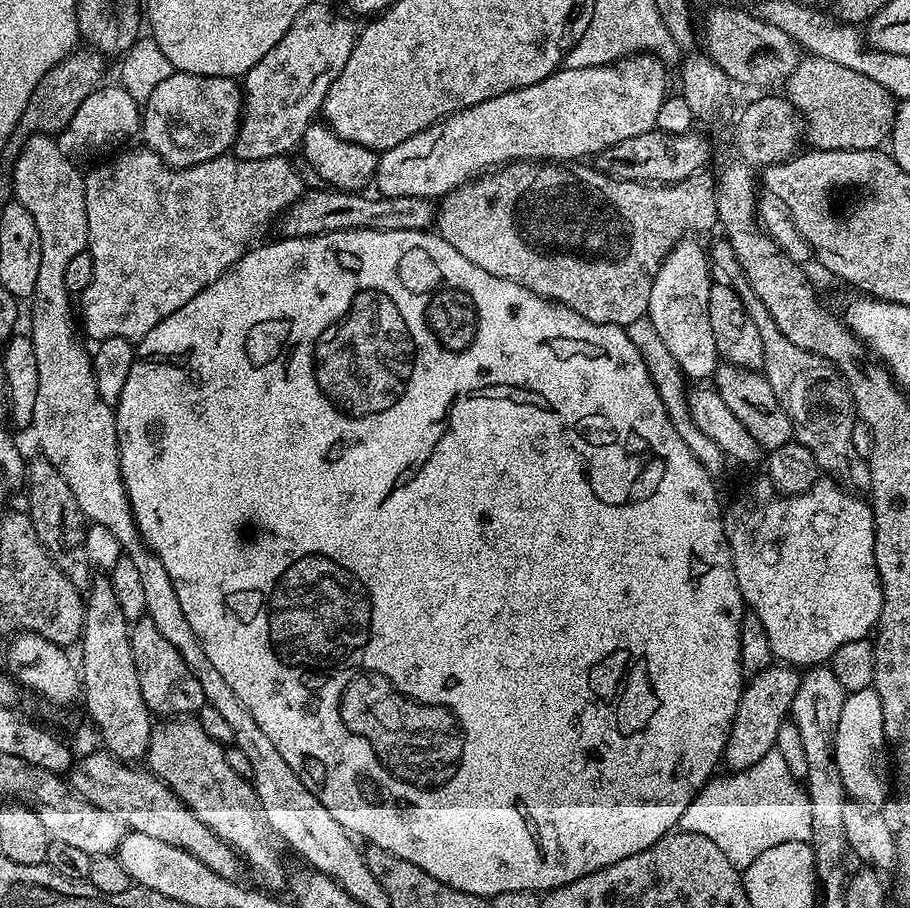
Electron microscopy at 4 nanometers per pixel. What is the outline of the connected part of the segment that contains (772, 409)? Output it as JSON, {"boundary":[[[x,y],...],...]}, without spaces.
{"boundary":[[[727,362],[717,363],[716,375],[714,377],[716,393],[730,406],[730,412],[754,434],[754,442],[758,442],[761,449],[773,450],[783,444],[793,443],[794,429],[792,420],[782,410],[782,402],[770,390],[770,382],[764,377],[763,371],[754,368],[738,368]]]}

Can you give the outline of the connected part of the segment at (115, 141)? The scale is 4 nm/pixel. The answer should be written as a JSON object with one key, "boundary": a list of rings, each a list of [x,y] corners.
{"boundary":[[[101,86],[95,92],[91,92],[86,98],[86,102],[82,102],[82,106],[78,106],[78,114],[74,114],[74,118],[70,118],[67,126],[60,131],[58,143],[62,154],[69,160],[81,162],[80,160],[88,160],[91,156],[101,155],[100,157],[103,157],[105,154],[127,145],[129,143],[127,140],[135,132],[137,135],[141,131],[141,105],[121,86],[108,87]]]}

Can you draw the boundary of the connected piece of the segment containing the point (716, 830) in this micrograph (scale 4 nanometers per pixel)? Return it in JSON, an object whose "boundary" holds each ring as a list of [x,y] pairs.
{"boundary":[[[770,751],[762,762],[754,762],[754,766],[741,772],[729,771],[727,775],[709,780],[692,799],[682,814],[679,831],[710,838],[733,866],[741,870],[749,868],[764,851],[782,846],[782,842],[811,841],[810,798],[790,774],[780,752]]]}

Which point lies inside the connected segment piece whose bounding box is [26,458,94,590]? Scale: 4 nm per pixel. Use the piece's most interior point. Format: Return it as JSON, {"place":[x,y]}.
{"place":[58,520]}

